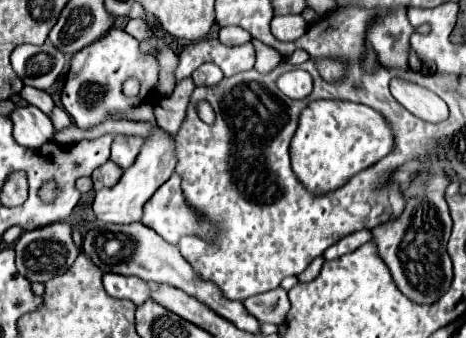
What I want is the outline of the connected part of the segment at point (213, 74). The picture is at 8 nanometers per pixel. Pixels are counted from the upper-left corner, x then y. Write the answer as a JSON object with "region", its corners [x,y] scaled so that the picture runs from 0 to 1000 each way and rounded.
{"region":[[[436,186],[431,198],[423,198],[410,222],[410,234],[418,234],[418,251],[461,251],[479,234],[479,216],[466,192],[457,186]]]}

